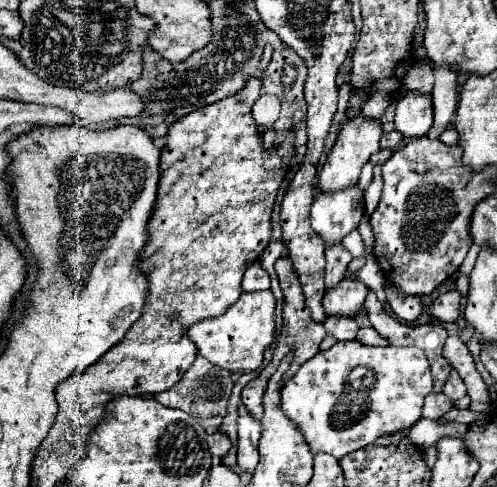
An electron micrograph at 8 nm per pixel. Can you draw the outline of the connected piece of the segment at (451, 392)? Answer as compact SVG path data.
M453 369L451 375L447 377L447 383L445 383L443 391L445 391L445 395L449 395L449 397L455 399L455 401L461 399L461 397L465 397L465 385L463 385L463 381L461 381L461 377L457 375L455 369Z

